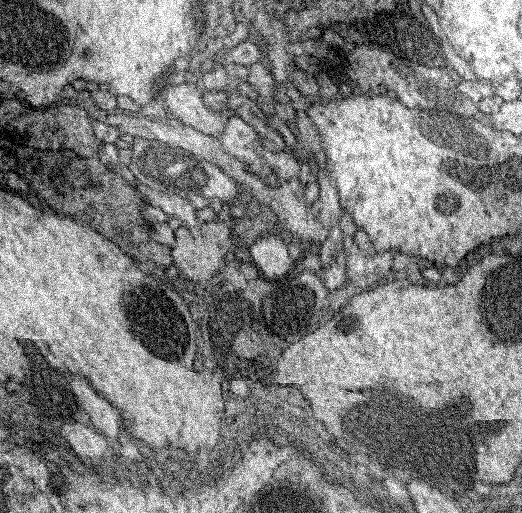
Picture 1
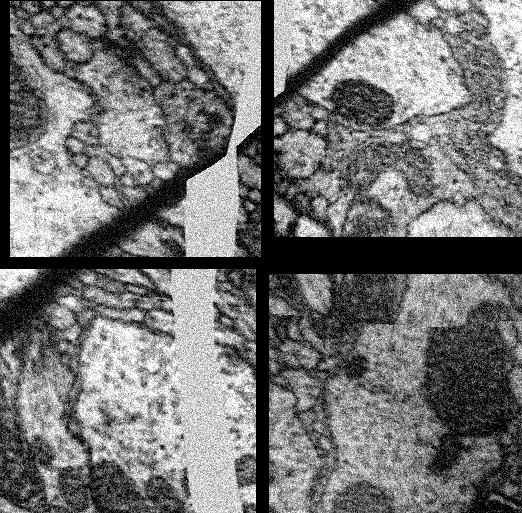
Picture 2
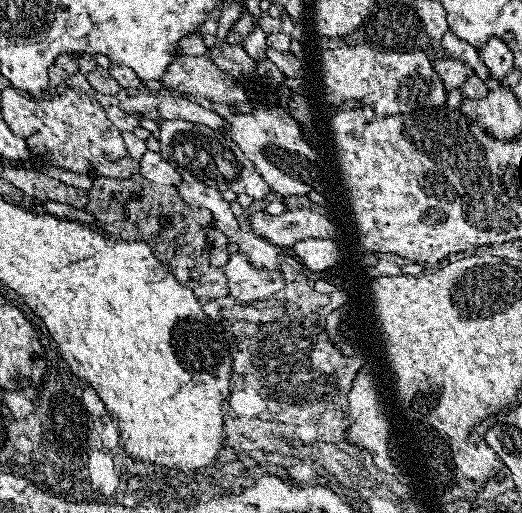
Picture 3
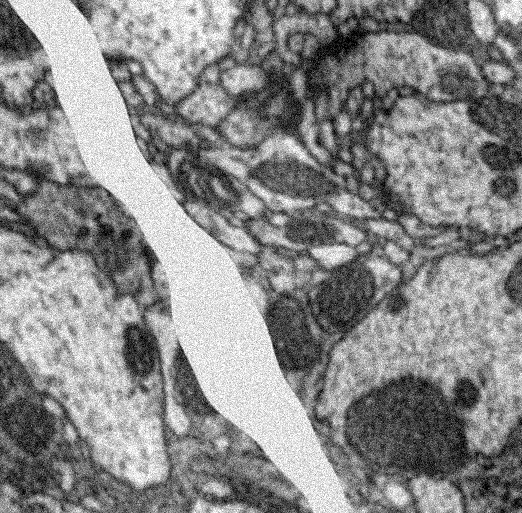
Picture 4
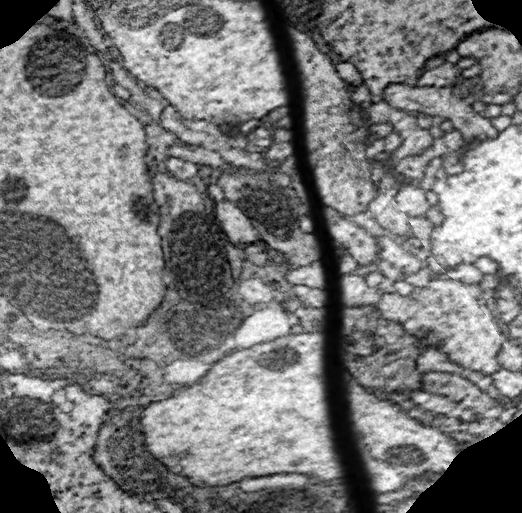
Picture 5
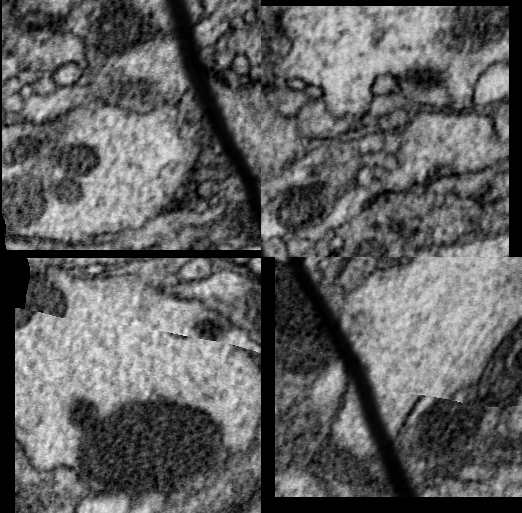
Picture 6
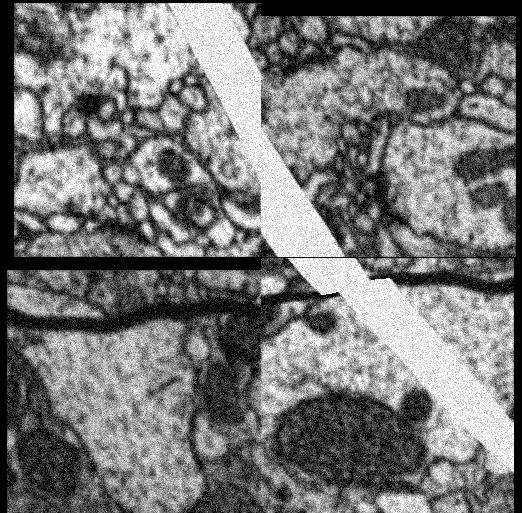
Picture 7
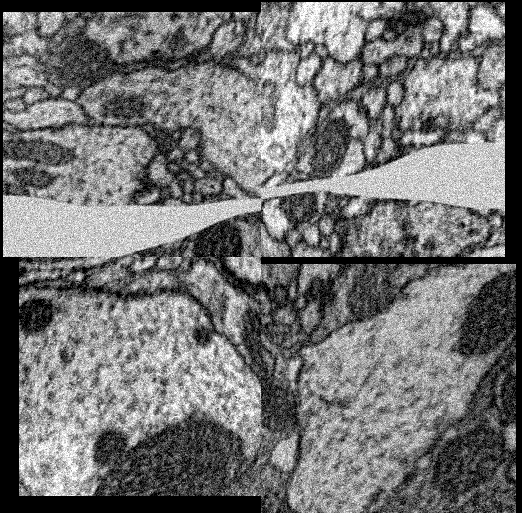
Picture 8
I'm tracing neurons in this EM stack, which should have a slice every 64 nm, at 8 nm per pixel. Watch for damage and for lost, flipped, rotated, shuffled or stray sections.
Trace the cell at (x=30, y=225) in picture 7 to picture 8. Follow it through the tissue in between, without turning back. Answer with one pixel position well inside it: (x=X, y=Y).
(x=484, y=122)

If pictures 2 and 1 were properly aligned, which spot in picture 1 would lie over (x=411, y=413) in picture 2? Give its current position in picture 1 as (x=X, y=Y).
(x=401, y=377)

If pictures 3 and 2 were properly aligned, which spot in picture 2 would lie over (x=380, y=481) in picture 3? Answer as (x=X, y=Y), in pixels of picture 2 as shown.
(x=521, y=279)

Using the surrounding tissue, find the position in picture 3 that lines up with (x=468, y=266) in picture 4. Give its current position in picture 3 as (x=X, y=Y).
(x=401, y=287)

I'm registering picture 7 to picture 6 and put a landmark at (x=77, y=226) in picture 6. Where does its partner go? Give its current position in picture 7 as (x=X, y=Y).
(x=472, y=235)

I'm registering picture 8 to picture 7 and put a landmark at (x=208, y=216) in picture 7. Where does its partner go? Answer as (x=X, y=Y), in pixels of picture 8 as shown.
(x=289, y=203)

